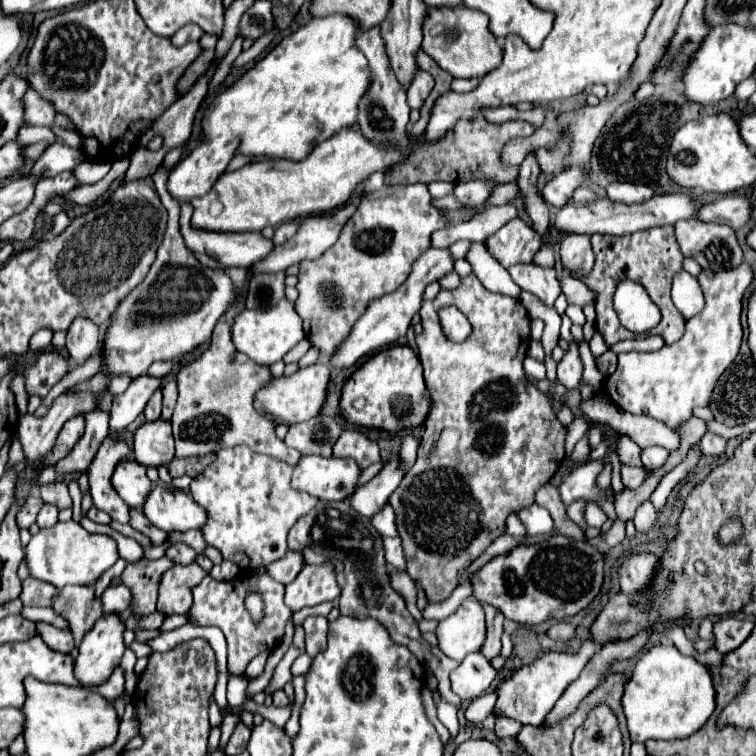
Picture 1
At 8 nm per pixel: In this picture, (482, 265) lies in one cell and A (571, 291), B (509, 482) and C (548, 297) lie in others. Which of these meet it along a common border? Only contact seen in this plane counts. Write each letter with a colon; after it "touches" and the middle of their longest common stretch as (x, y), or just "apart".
A: apart
B: touches (492, 291)
C: touches (512, 279)

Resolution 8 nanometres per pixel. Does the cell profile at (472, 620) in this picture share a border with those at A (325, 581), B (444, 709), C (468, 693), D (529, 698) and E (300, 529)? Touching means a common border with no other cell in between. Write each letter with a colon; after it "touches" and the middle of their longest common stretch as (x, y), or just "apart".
A: apart
B: apart
C: touches (467, 655)
D: apart
E: touches (448, 656)

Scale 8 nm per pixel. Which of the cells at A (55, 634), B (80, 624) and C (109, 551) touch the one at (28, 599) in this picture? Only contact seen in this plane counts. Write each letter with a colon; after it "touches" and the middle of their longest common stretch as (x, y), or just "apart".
A: apart
B: touches (53, 598)
C: touches (44, 581)

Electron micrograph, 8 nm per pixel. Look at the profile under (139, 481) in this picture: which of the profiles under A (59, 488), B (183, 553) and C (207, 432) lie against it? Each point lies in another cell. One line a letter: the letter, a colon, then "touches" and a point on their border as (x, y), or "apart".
A: apart
B: apart
C: apart

